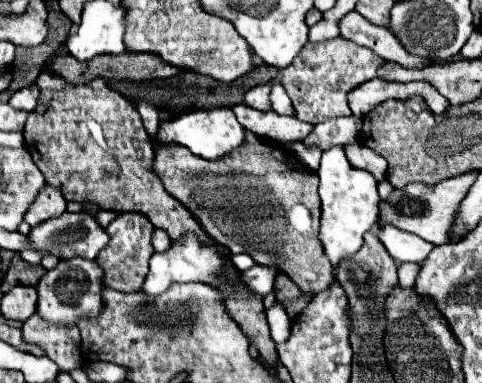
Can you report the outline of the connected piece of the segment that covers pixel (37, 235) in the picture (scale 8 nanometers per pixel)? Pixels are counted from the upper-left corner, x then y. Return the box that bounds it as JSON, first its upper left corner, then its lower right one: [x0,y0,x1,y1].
[20,212,108,264]

